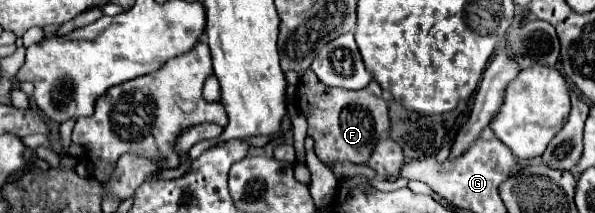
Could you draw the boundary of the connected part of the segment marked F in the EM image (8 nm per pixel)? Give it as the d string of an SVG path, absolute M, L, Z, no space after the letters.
M306 71L298 83L298 107L308 115L308 135L314 139L314 151L322 151L322 163L332 167L336 161L364 165L376 143L390 135L388 105L376 81L360 91L336 89L318 81L314 71Z

